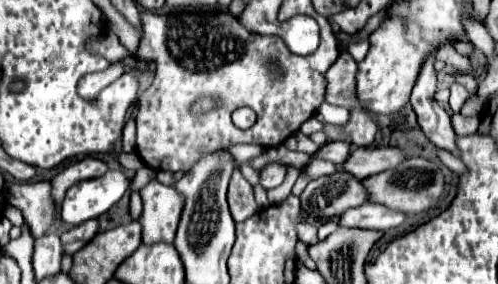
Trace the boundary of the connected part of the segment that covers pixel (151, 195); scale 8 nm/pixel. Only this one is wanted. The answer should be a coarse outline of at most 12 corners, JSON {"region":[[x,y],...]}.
{"region":[[151,179],[141,189],[143,245],[173,243],[183,197]]}

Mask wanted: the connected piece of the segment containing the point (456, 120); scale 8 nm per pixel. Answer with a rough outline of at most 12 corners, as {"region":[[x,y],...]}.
{"region":[[451,115],[451,123],[457,135],[475,133],[479,117]]}

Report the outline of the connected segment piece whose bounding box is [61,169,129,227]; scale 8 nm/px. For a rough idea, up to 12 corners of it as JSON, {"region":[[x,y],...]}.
{"region":[[117,169],[79,181],[65,195],[71,227],[97,219],[123,197]]}

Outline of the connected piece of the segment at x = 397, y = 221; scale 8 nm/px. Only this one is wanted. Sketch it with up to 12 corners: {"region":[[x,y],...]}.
{"region":[[363,203],[339,215],[351,229],[389,231],[405,221],[405,213]]}

